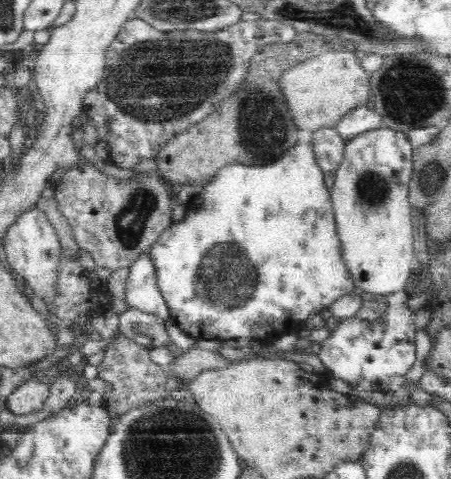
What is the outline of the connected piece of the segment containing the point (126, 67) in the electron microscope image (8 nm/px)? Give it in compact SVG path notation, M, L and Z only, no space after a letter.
M130 18L126 20L117 35L115 41L109 46L109 49L105 52L106 69L103 78L98 82L95 88L87 91L87 94L82 98L84 104L84 114L90 118L91 122L96 128L97 137L96 140L104 140L109 143L110 154L109 159L114 166L134 169L137 166L139 160L149 160L149 158L155 159L160 153L160 150L171 140L178 132L191 128L194 124L197 124L202 118L205 118L208 114L213 112L213 108L217 108L219 102L224 98L231 96L241 86L243 79L246 77L248 68L250 66L250 60L257 52L260 52L266 44L270 45L273 42L281 41L283 43L290 43L296 37L296 32L292 28L287 28L281 22L273 20L260 19L258 21L239 21L226 29L218 30L215 32L205 32L198 30L172 30L172 31L160 31L153 28L150 24L147 24L140 18Z

